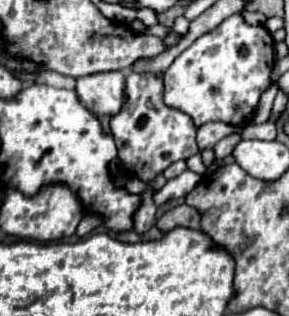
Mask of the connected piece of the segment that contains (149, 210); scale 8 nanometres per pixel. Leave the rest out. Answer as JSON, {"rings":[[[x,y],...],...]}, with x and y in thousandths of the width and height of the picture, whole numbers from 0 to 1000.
{"rings":[[[502,598],[488,611],[488,649],[460,674],[460,725],[474,737],[509,731],[536,706],[536,668],[543,668],[543,649],[529,642],[529,598]]]}

